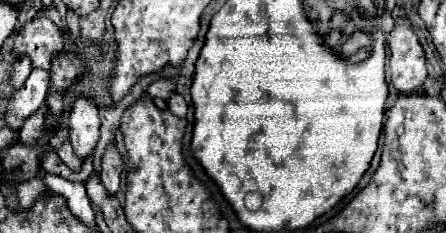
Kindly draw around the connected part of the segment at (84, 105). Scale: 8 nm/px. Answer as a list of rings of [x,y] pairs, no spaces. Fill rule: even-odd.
[[[76,97],[74,109],[70,113],[70,143],[74,153],[86,161],[94,155],[96,143],[100,139],[100,117],[98,109],[84,97]]]

